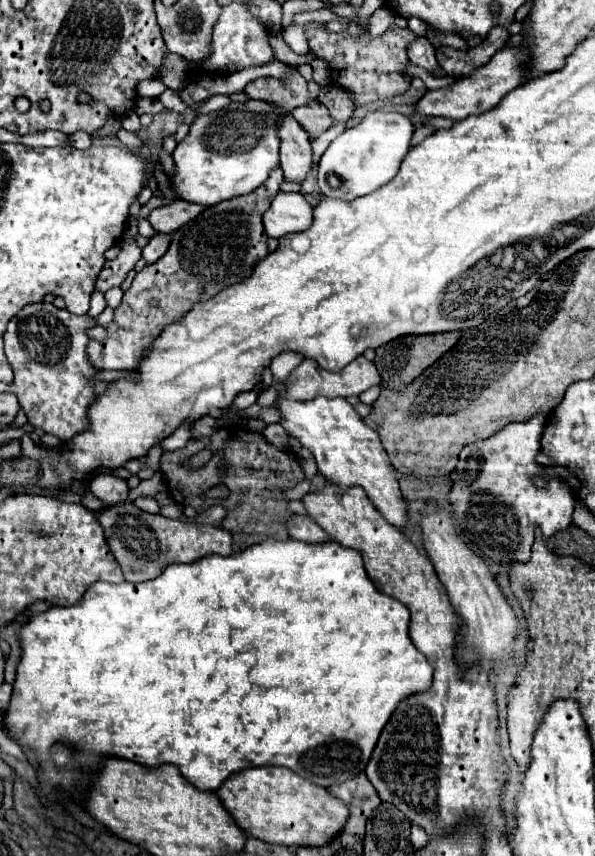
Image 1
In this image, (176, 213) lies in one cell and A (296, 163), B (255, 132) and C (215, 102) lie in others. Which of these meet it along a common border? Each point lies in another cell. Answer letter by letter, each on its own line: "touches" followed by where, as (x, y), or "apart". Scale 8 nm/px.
A: apart
B: touches (192, 202)
C: apart

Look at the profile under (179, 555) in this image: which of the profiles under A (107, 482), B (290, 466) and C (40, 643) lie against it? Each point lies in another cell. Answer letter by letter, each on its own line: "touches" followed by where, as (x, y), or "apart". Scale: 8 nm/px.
A: touches (117, 505)
B: touches (230, 534)
C: touches (180, 562)

